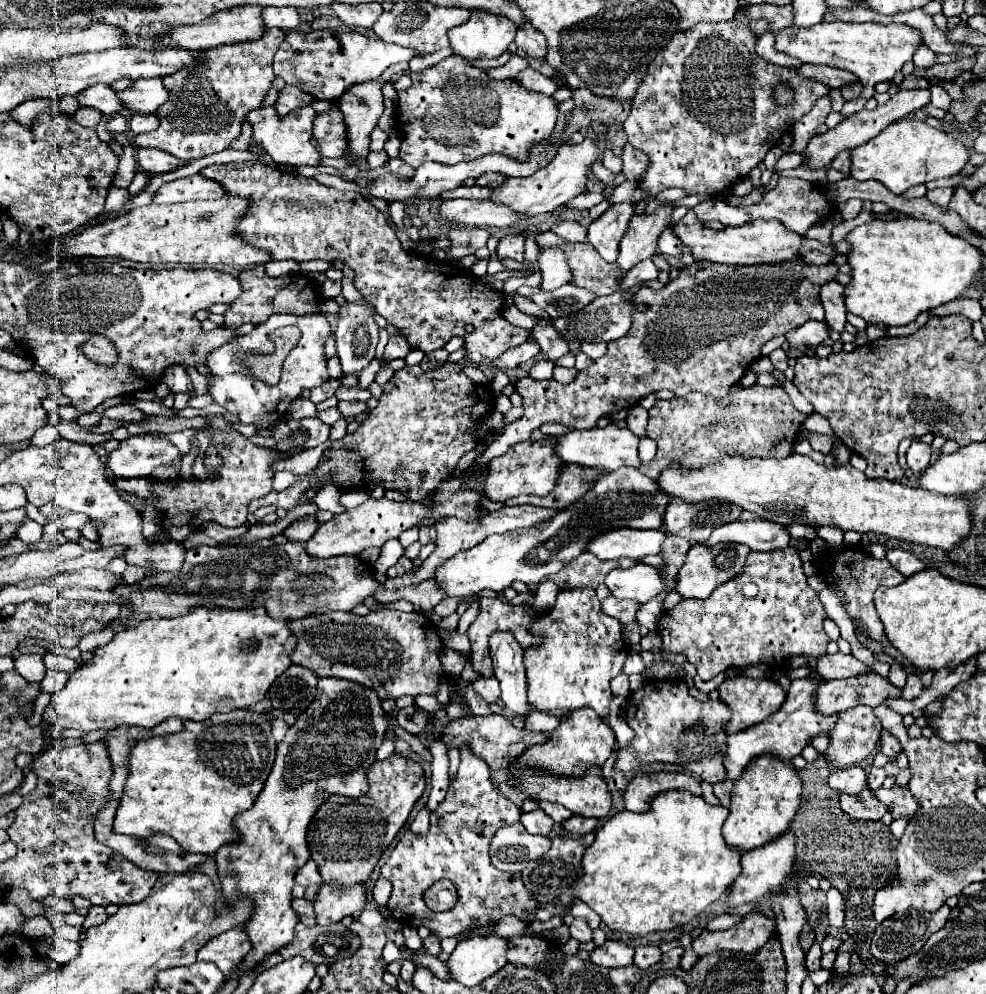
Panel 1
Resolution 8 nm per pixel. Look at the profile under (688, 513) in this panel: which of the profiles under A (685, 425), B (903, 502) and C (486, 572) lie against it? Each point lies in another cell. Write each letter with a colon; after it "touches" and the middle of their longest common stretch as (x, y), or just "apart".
A: apart
B: touches (709, 499)
C: touches (664, 513)

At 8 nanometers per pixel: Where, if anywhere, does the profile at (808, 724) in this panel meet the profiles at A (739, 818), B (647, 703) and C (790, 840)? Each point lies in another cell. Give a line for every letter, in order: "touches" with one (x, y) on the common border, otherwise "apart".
A: touches (760, 755)
B: touches (725, 756)
C: apart

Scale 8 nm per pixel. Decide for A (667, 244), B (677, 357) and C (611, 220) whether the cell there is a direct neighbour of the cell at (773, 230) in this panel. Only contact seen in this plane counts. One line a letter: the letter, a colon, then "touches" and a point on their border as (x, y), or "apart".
A: touches (676, 234)
B: touches (746, 265)
C: apart

